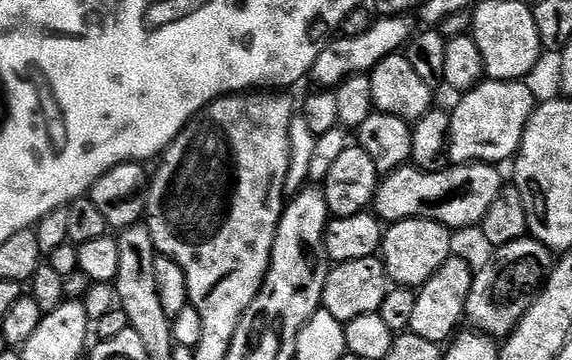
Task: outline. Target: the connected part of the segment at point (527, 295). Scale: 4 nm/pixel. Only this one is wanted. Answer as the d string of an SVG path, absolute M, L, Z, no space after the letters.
M528 235L520 241L494 250L491 262L475 273L475 282L469 291L465 321L472 330L492 339L506 339L521 323L521 319L539 295L553 264L552 250Z

